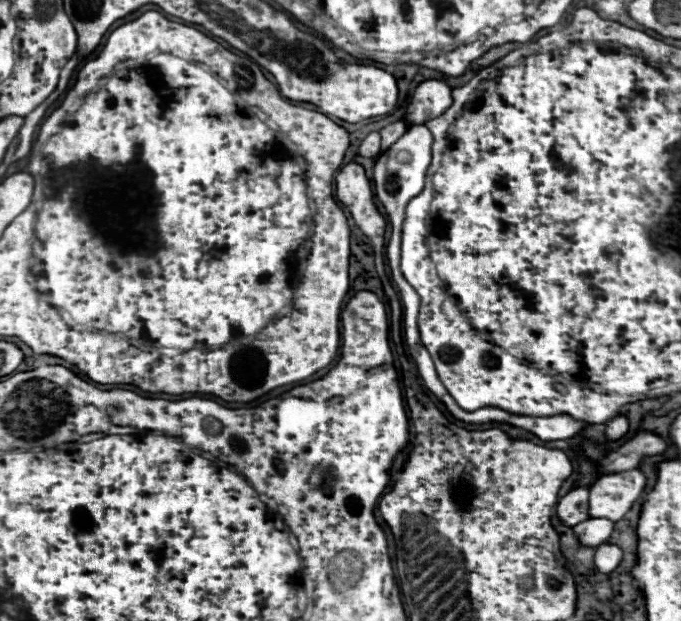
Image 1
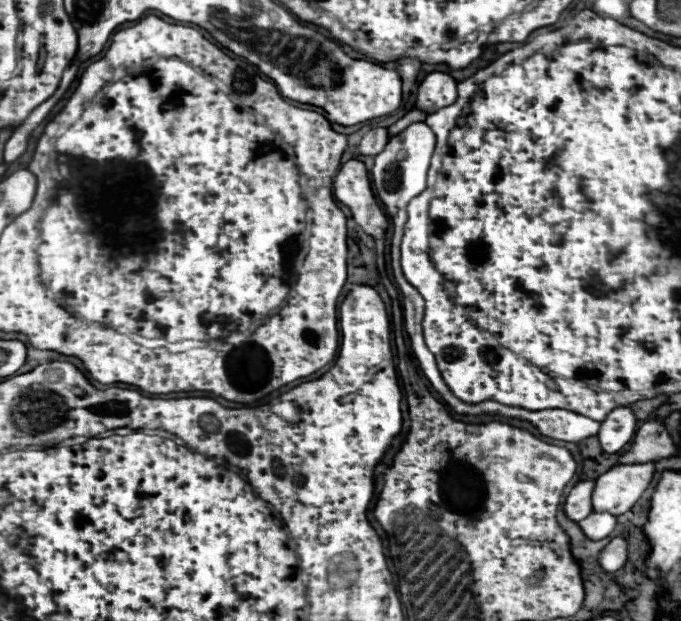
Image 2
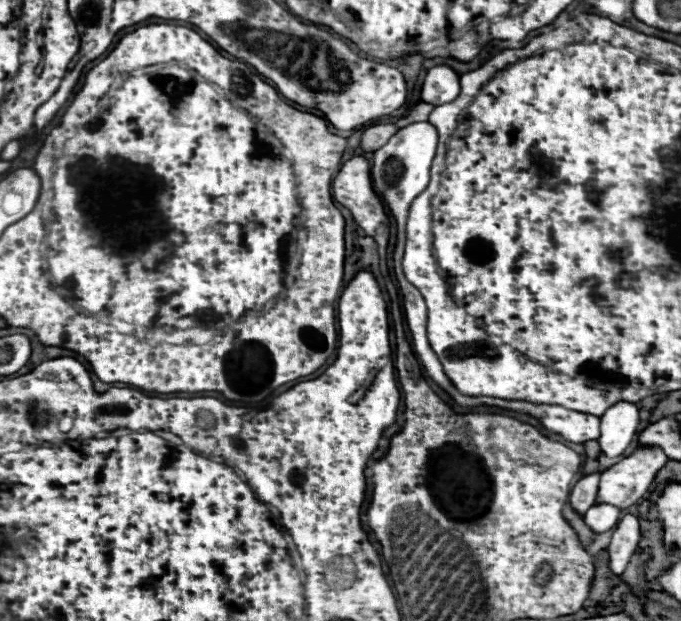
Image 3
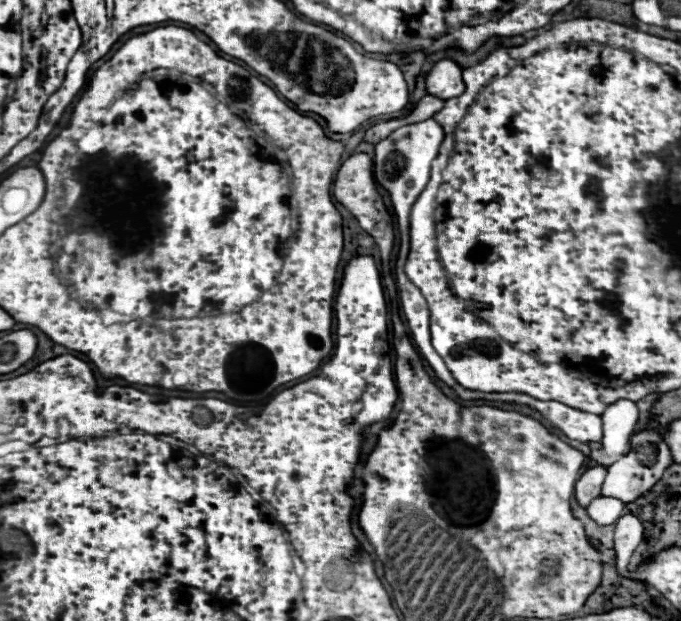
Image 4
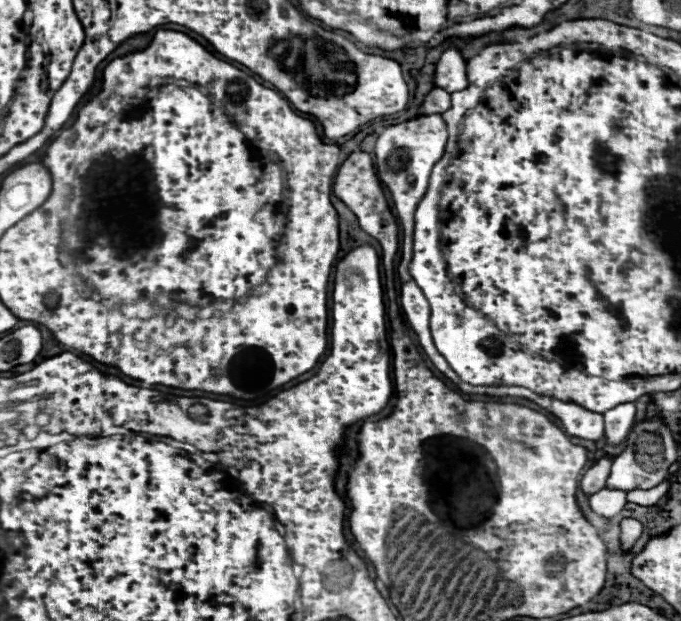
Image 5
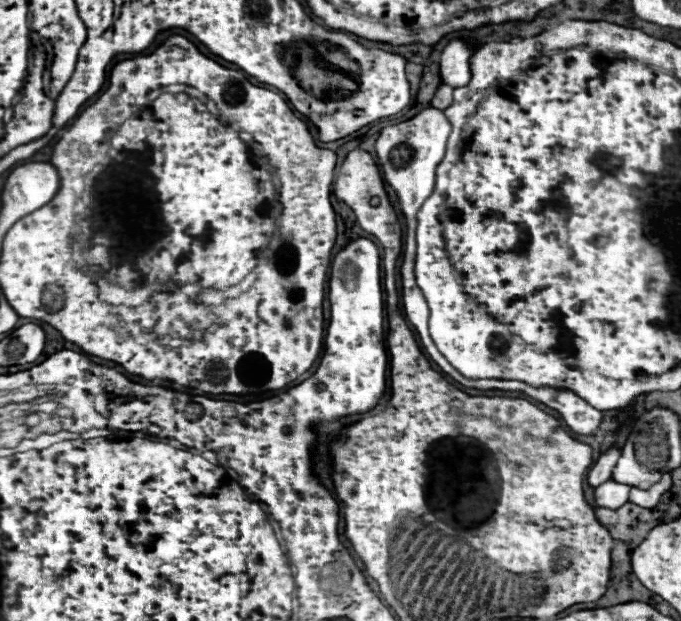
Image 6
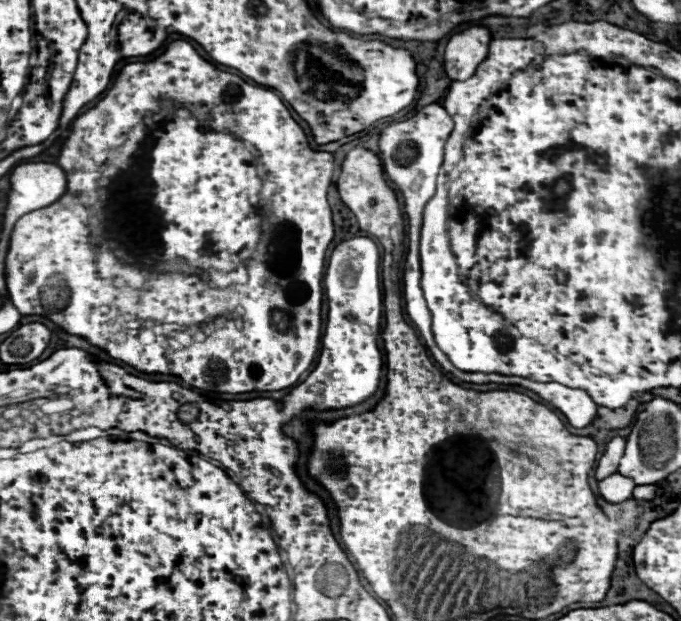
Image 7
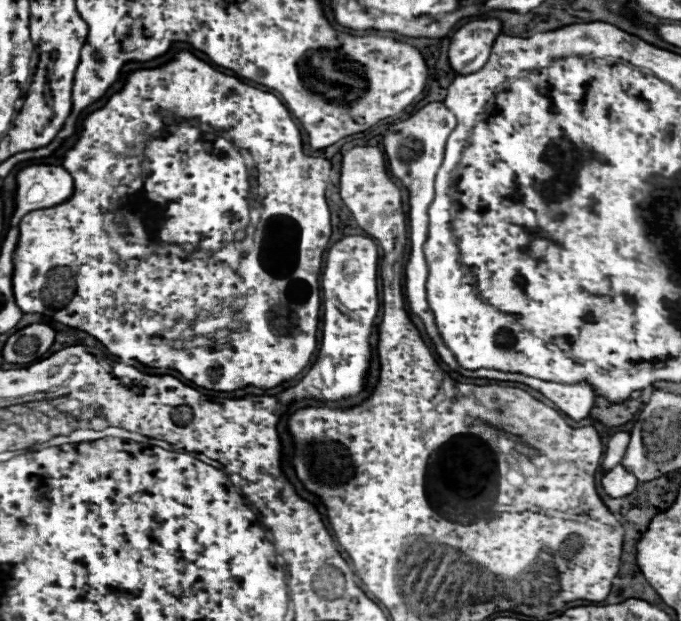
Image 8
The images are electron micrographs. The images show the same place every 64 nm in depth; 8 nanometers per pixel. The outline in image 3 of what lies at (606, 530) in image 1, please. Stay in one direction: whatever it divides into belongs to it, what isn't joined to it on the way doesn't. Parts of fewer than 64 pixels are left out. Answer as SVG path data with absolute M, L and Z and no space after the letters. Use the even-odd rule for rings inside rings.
M594 504L590 506L590 510L584 514L586 524L594 530L594 532L606 532L610 528L614 528L618 524L620 518L620 510L614 508L612 504Z

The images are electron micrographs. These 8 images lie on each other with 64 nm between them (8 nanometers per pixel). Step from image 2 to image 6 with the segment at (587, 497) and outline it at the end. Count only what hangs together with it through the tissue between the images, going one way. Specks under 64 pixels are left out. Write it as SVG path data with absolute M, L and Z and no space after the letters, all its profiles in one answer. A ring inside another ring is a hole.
M614 446L608 448L608 450L596 460L596 464L592 466L592 470L588 472L588 484L594 486L594 488L598 488L602 482L610 480L610 478L612 478L612 470L614 470L618 458L620 458L620 450L614 448Z

